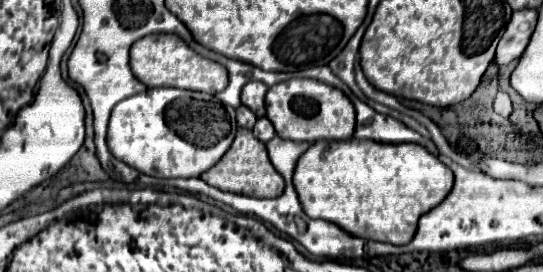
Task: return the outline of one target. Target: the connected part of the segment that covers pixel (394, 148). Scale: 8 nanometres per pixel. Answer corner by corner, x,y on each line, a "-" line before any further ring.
316,140
298,160
294,172
294,188
300,204
310,218
322,218
340,224
346,232
378,242
408,244
416,230
418,220
428,210
438,206
452,190
454,174
434,154
420,144
384,144
374,140

